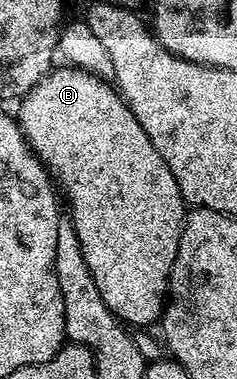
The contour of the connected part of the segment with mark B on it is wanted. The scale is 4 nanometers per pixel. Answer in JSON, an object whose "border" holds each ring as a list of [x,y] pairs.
{"border":[[[52,68],[51,72],[46,73],[18,102],[19,113],[17,112],[17,120],[19,130],[23,132],[23,138],[27,140],[27,146],[34,151],[39,162],[43,164],[44,169],[53,178],[54,184],[62,192],[63,189],[67,192],[65,205],[66,208],[67,205],[71,208],[69,220],[77,231],[77,243],[81,243],[81,255],[85,255],[85,263],[89,263],[89,271],[97,283],[97,291],[101,291],[101,299],[105,299],[109,311],[128,326],[151,327],[147,325],[153,324],[154,321],[156,324],[162,318],[163,306],[167,299],[167,280],[171,277],[173,259],[177,255],[177,247],[181,239],[181,231],[183,230],[183,219],[185,216],[183,196],[177,187],[177,179],[173,179],[173,171],[169,171],[169,163],[165,163],[165,159],[161,159],[161,151],[157,151],[157,147],[151,142],[149,135],[145,135],[141,123],[137,123],[133,111],[127,106],[118,88],[110,80],[96,77],[94,73],[86,68],[62,68]]]}

